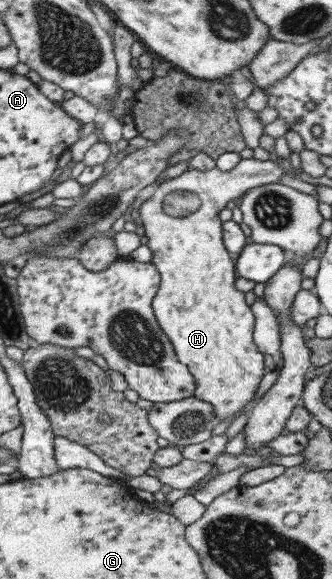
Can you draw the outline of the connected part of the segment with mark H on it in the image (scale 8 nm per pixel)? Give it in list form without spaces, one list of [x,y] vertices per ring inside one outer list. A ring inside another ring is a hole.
[[[247,158],[229,171],[219,171],[216,167],[209,171],[183,171],[177,177],[166,179],[153,191],[152,195],[139,206],[139,220],[143,234],[147,237],[147,246],[152,252],[150,263],[157,269],[160,277],[159,288],[152,300],[152,312],[161,332],[171,343],[177,361],[184,364],[194,378],[195,388],[192,396],[207,402],[213,408],[215,422],[234,419],[243,408],[252,402],[257,384],[265,373],[263,356],[257,352],[252,342],[253,316],[250,307],[244,302],[243,292],[234,288],[236,272],[234,261],[222,243],[222,222],[218,219],[220,210],[229,200],[243,196],[252,188],[273,184],[283,174],[288,174],[281,166],[271,160],[259,161]],[[173,190],[187,190],[199,198],[199,207],[187,216],[169,216],[161,209],[163,198]]]

